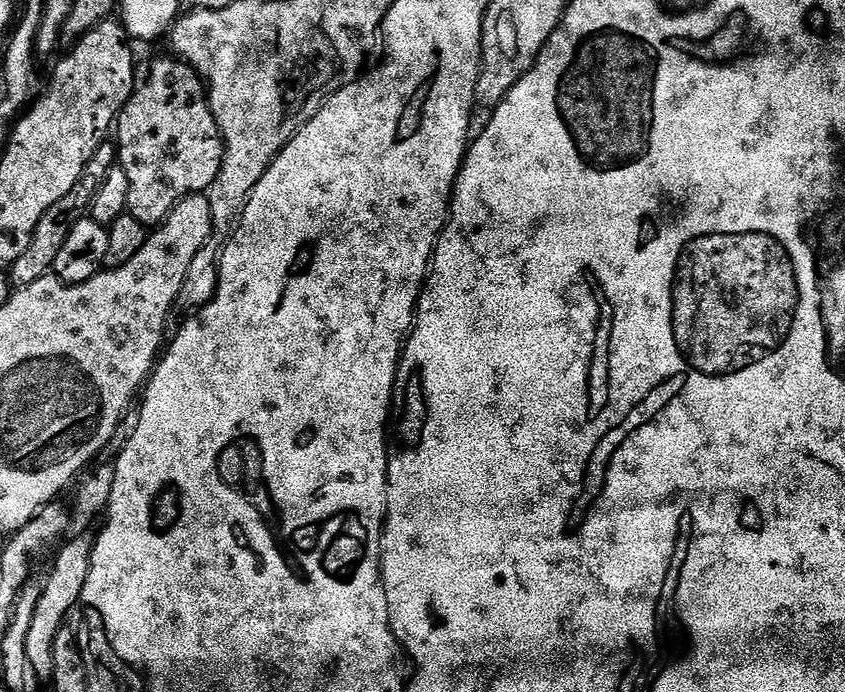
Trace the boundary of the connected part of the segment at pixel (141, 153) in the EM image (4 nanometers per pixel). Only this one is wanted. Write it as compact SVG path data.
M179 58L171 59L160 60L149 70L148 77L145 80L143 77L142 83L132 93L131 98L126 102L126 106L121 110L114 125L114 143L118 149L118 167L126 170L126 178L130 178L130 198L128 199L127 215L134 217L139 224L143 224L145 229L148 230L155 229L157 226L163 224L168 219L169 214L176 209L176 205L187 196L198 196L207 193L224 167L224 138L220 135L220 128L216 124L216 119L211 108L208 106L206 85L200 79L200 75L189 64L185 64Z

